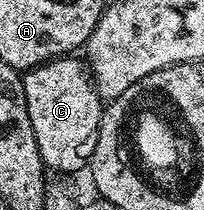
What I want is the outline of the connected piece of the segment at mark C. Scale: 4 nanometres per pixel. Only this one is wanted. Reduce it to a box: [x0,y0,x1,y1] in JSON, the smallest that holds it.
[22,57,102,173]

